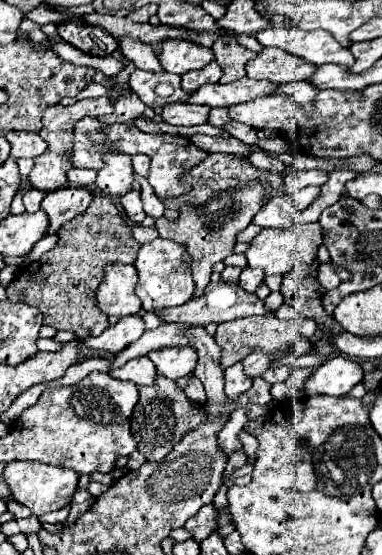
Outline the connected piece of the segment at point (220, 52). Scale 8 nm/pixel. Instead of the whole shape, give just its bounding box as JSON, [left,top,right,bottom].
[213,37,257,83]

